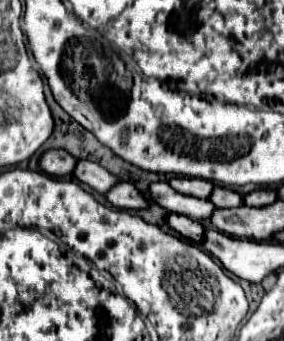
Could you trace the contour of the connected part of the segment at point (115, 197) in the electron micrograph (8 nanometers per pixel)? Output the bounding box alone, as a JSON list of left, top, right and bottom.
[104,182,148,210]

